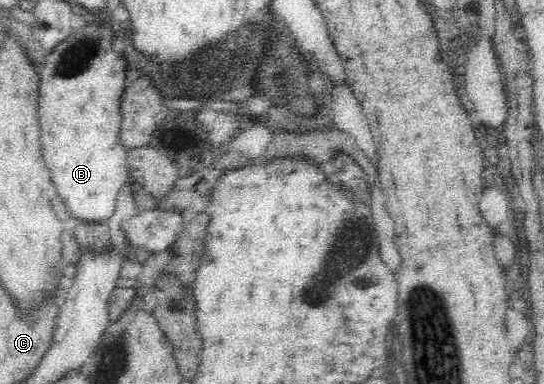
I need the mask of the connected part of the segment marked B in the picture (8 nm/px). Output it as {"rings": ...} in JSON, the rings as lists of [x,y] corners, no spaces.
{"rings":[[[101,17],[77,31],[44,57],[40,74],[39,107],[40,142],[43,159],[51,171],[57,195],[63,199],[69,217],[75,222],[97,223],[109,221],[116,213],[116,202],[122,188],[131,183],[127,163],[127,150],[119,143],[121,112],[119,103],[125,91],[126,65],[123,52],[113,52],[116,27],[109,19]]]}

